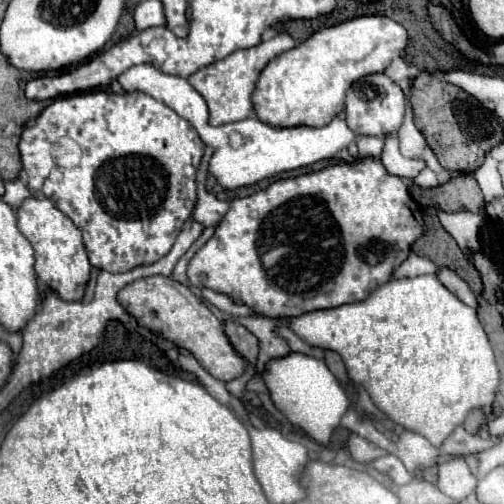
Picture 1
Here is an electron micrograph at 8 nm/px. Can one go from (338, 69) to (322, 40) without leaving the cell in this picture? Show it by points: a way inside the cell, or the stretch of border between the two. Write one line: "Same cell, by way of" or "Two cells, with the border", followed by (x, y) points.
Same cell, by way of (323, 60)

